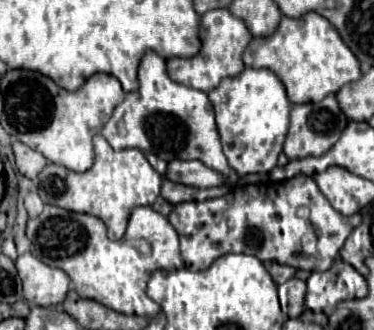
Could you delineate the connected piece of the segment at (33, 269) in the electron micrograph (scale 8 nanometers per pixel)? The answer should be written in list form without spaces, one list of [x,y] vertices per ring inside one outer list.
[[[32,253],[20,255],[16,259],[16,267],[24,285],[24,299],[28,303],[38,307],[64,303],[70,289],[70,277],[62,269],[44,265]]]

